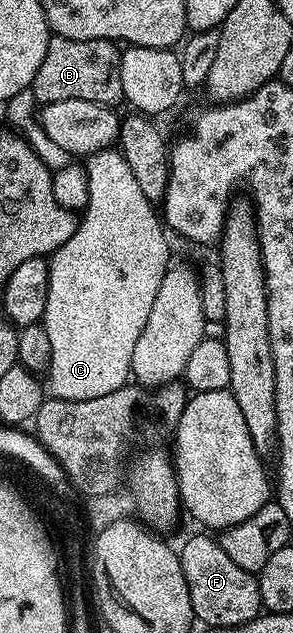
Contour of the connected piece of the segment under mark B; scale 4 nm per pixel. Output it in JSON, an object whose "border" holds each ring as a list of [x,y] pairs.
{"border":[[[51,37],[48,52],[34,77],[32,95],[38,104],[56,100],[92,100],[101,106],[113,107],[121,103],[119,47],[111,39],[72,40],[71,38]]]}

